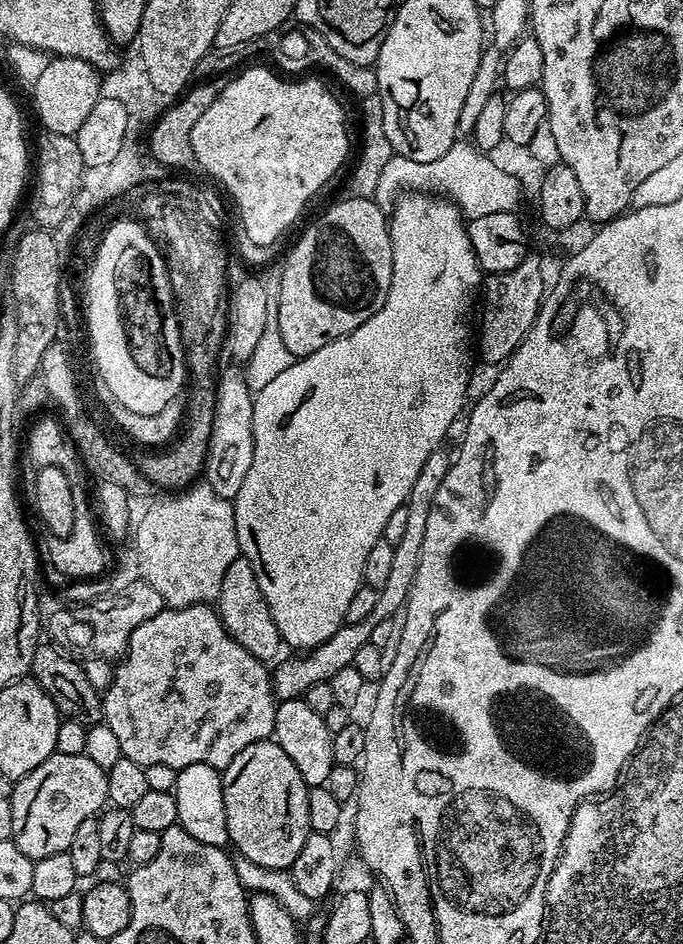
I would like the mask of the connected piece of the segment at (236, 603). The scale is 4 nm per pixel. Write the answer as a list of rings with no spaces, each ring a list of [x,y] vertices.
[[[242,554],[222,574],[222,590],[218,601],[220,621],[226,626],[226,630],[254,658],[265,662],[277,659],[282,641],[278,634],[278,626],[274,626],[274,614],[270,614],[270,606],[266,606],[266,598],[262,598],[262,586],[258,586],[258,578],[254,574],[254,566]]]

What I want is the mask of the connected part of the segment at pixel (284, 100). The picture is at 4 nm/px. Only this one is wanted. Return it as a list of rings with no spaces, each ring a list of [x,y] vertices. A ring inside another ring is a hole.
[[[247,68],[237,71],[231,77],[233,80],[228,85],[225,83],[221,87],[218,98],[214,98],[214,103],[202,113],[202,118],[198,118],[198,123],[194,126],[194,134],[190,134],[190,142],[194,146],[194,158],[197,165],[201,169],[204,167],[232,195],[231,203],[233,205],[243,206],[246,230],[252,231],[253,238],[271,238],[271,236],[276,236],[278,230],[287,233],[290,228],[288,224],[294,223],[303,214],[308,199],[343,166],[344,159],[348,156],[348,128],[344,125],[343,106],[332,97],[331,90],[323,88],[318,81],[298,80],[302,78],[286,78],[290,80],[283,80],[282,77],[275,76],[268,68]]]

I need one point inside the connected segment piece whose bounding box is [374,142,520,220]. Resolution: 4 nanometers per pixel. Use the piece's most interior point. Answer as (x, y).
(473, 182)

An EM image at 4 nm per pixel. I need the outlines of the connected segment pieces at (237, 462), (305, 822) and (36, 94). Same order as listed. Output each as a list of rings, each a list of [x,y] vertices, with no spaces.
[[[232,366],[229,372],[222,372],[215,387],[214,426],[210,430],[202,476],[214,494],[235,501],[246,473],[250,471],[250,462],[254,462],[254,393],[246,386],[244,373],[239,367]]]
[[[275,739],[254,742],[222,769],[226,830],[239,855],[267,868],[291,869],[310,831],[308,783]]]
[[[57,56],[49,59],[46,70],[38,82],[31,85],[32,104],[36,107],[36,116],[40,119],[40,124],[44,132],[54,134],[64,134],[75,137],[78,126],[82,126],[82,121],[90,114],[90,109],[94,107],[94,102],[101,98],[101,73],[90,62],[84,62],[82,58],[70,58],[69,56]]]

